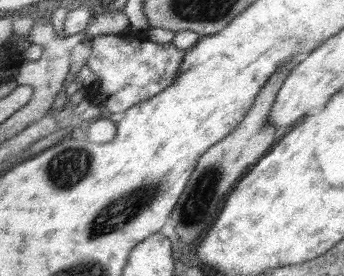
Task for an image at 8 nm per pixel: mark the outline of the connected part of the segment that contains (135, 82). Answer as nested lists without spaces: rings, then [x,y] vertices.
[[[145,32],[131,38],[105,34],[92,40],[93,53],[89,55],[87,67],[96,75],[97,81],[87,87],[88,95],[85,99],[89,99],[92,105],[102,107],[103,116],[107,118],[117,119],[127,109],[151,99],[151,96],[173,85],[187,55],[187,51],[177,49],[171,42],[163,45],[152,43]]]

